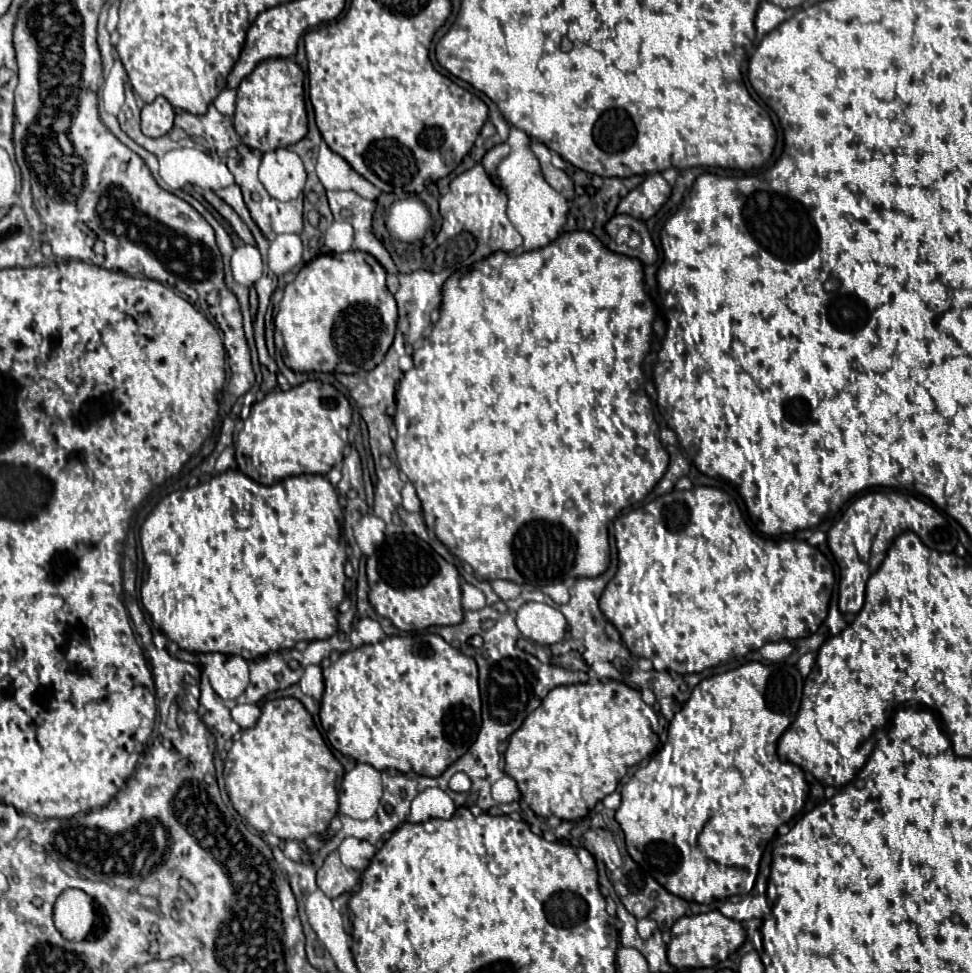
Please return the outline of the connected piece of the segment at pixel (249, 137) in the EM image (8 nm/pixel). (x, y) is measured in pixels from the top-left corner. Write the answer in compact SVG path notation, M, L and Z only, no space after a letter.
M289 58L263 60L249 76L239 84L237 110L233 126L243 144L257 152L269 152L297 144L307 134L307 112L303 94L303 70Z

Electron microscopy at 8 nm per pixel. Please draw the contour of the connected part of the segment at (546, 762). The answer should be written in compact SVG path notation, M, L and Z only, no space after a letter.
M615 680L557 686L541 700L541 706L525 718L521 728L511 734L505 752L505 772L517 782L523 802L527 802L537 816L579 820L587 816L599 800L615 792L619 780L631 766L655 751L659 744L658 734L663 730L658 717L654 708L641 700L641 692Z

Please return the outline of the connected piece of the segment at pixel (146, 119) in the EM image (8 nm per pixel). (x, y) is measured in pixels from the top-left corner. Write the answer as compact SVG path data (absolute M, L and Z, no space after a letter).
M155 98L141 110L141 130L145 136L159 138L173 128L175 110L165 98Z

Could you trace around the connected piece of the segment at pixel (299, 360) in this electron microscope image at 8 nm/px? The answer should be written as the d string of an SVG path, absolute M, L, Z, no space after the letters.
M349 250L345 254L321 254L305 264L293 282L283 290L283 300L274 317L274 341L283 362L293 372L343 372L361 374L379 366L393 344L397 306L393 294L385 286L385 268L367 252Z

